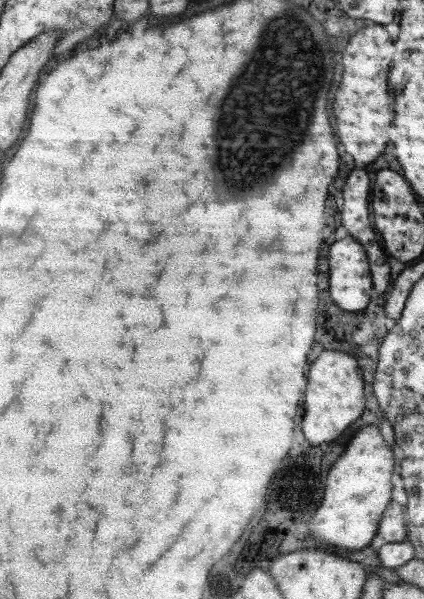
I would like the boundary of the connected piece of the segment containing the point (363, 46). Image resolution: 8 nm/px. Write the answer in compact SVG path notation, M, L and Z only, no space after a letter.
M369 26L359 30L347 44L343 56L341 56L341 66L343 66L343 80L341 88L335 94L333 102L333 114L335 114L335 132L341 138L341 144L345 146L345 152L349 152L355 160L361 160L365 164L375 162L387 146L387 128L391 126L393 120L393 105L395 95L389 98L389 88L387 88L387 76L389 85L396 87L403 82L404 73L399 72L389 63L395 54L395 46L389 34L385 32L383 26Z

